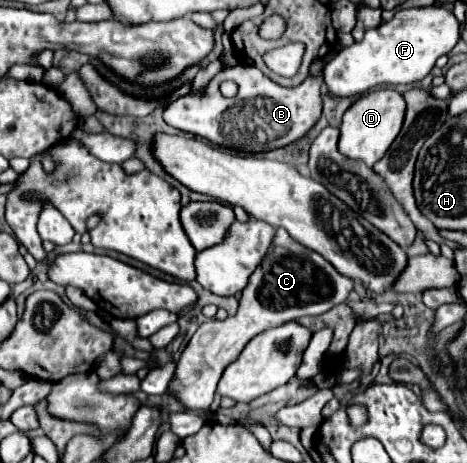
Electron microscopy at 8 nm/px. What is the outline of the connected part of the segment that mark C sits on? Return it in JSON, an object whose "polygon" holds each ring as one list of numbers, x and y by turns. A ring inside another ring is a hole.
{"polygon":[[277,228,275,242,271,242,267,258,263,258,243,290,237,314,225,318,223,322,215,322,215,318,211,318,203,322,191,336,169,382,171,396,175,396,175,400,187,410,207,410,213,402,213,394,223,370,239,356,253,336,293,318,319,316,345,302,351,290,353,282,341,276,323,256,295,242,287,230]]}

